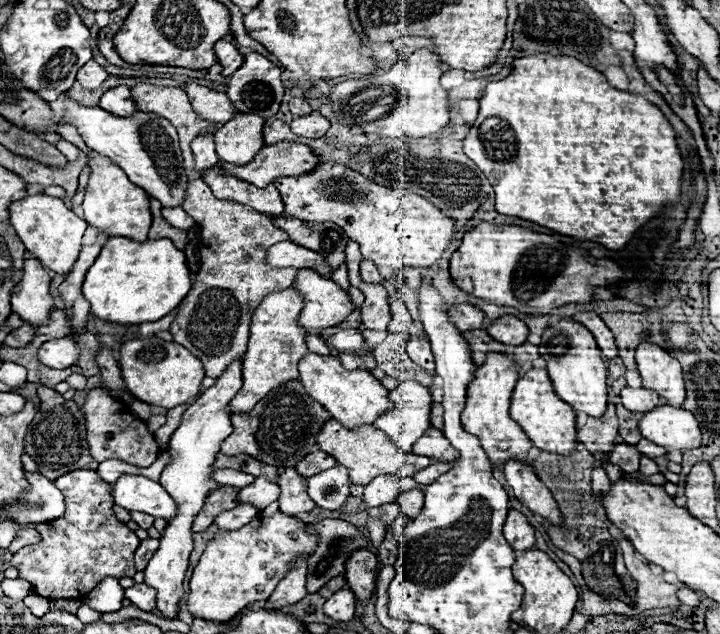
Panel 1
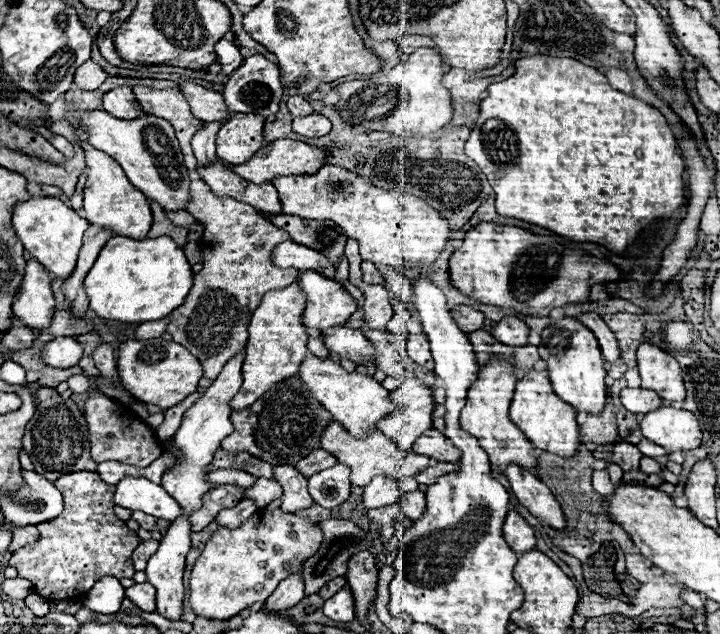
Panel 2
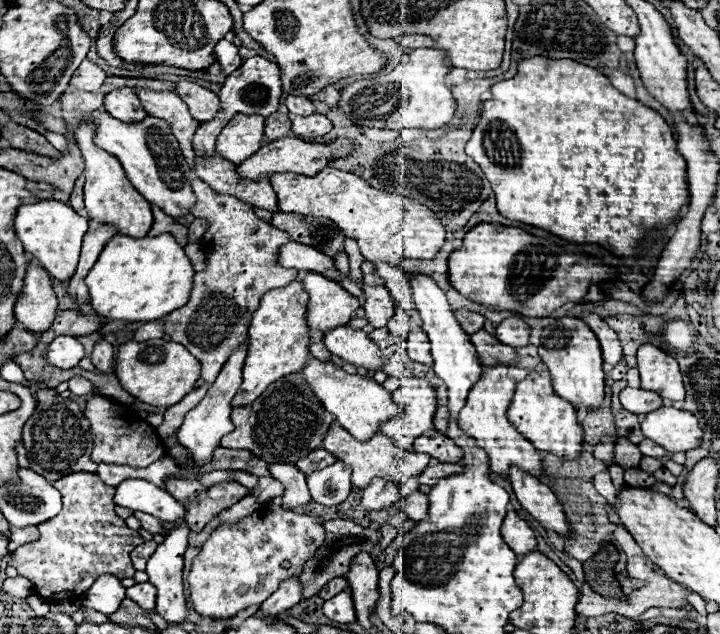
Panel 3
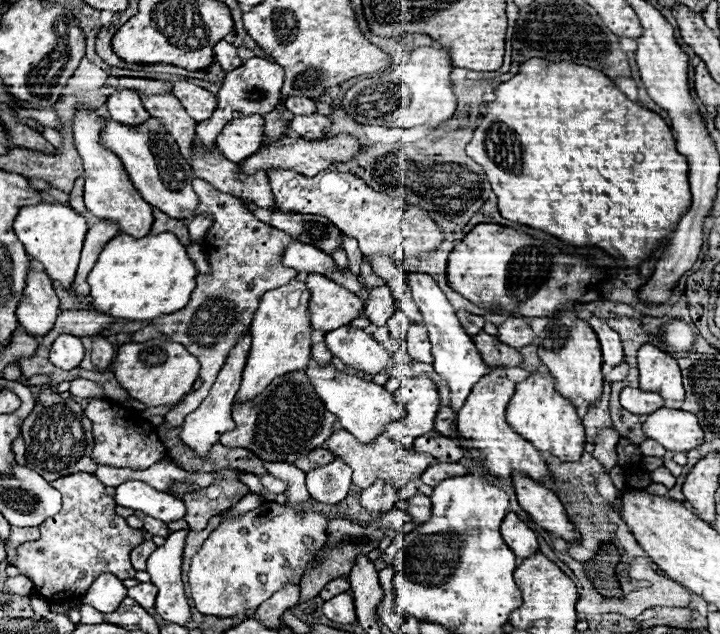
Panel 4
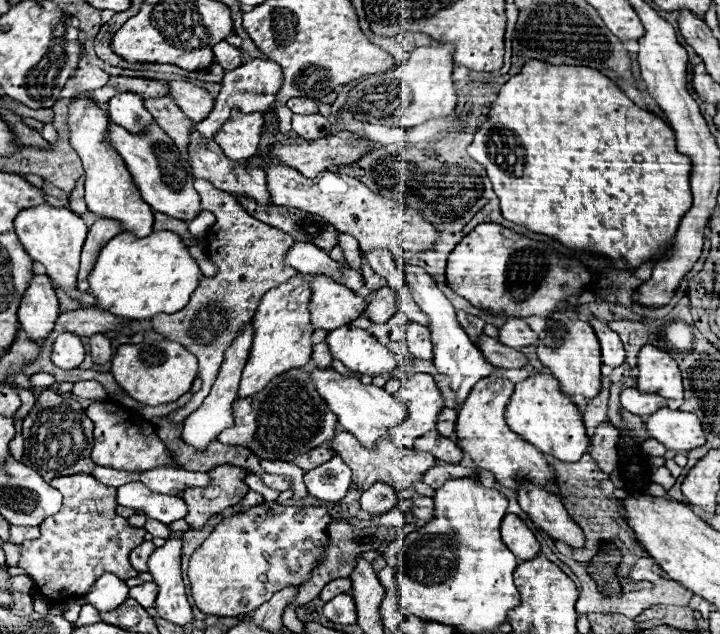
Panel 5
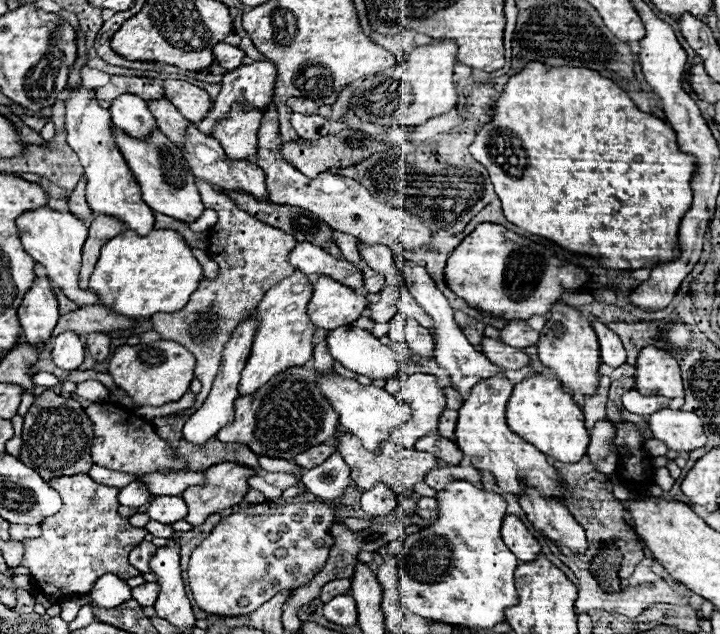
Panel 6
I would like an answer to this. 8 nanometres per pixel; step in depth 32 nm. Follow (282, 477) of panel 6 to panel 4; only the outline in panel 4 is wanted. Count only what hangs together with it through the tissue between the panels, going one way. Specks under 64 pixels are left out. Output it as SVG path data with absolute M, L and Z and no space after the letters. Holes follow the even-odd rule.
M270 474L262 476L262 478L260 478L260 484L264 486L266 492L272 492L272 494L284 494L284 492L286 492L286 484L284 484L282 480L270 476Z

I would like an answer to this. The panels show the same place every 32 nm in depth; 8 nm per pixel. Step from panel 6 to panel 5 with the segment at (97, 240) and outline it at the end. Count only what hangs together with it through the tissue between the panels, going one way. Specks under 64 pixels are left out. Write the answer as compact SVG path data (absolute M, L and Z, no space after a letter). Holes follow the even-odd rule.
M98 218L90 230L88 230L88 236L86 236L86 242L84 242L84 248L82 248L82 262L80 262L80 270L78 270L78 280L76 280L76 288L80 292L88 292L88 274L92 272L94 264L96 264L96 258L100 254L100 250L104 248L104 244L118 236L122 232L120 224L110 220L110 218Z

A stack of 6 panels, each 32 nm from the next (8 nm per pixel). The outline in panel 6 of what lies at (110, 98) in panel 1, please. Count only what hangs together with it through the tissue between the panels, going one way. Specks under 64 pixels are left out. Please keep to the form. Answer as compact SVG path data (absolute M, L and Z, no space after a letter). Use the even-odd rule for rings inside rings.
M122 94L110 104L112 124L128 132L130 136L144 138L156 126L154 116L148 112L146 102L136 94Z

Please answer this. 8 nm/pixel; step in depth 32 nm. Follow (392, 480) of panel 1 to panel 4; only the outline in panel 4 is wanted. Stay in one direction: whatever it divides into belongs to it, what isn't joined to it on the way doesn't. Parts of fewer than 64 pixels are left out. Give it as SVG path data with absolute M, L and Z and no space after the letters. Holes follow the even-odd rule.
M376 480L372 486L362 490L360 496L360 504L368 512L390 512L396 502L398 502L398 490L384 480Z

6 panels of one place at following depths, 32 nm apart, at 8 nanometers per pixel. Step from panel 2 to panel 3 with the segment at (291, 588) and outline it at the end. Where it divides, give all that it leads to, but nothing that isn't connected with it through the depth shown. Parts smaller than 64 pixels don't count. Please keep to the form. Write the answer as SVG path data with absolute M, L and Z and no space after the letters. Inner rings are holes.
M288 578L280 584L280 588L260 606L260 614L262 616L280 616L282 612L286 612L288 608L296 606L302 600L302 584L300 578Z

